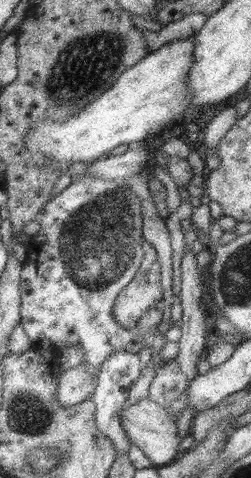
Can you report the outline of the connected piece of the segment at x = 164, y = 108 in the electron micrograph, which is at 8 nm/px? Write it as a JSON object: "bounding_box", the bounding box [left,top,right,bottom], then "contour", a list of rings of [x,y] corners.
{"bounding_box":[23,36,193,164],"contour":[[[192,36],[183,40],[174,40],[158,50],[147,52],[141,60],[124,70],[111,87],[91,100],[91,103],[81,107],[75,115],[71,113],[59,122],[49,119],[35,121],[23,137],[25,148],[29,148],[31,154],[41,154],[41,156],[49,156],[53,161],[73,164],[107,156],[108,152],[119,144],[130,146],[145,140],[150,134],[159,132],[165,125],[173,122],[173,119],[179,118],[185,107],[190,107],[191,94],[187,92],[187,73],[191,69],[191,59],[193,59]]]}

